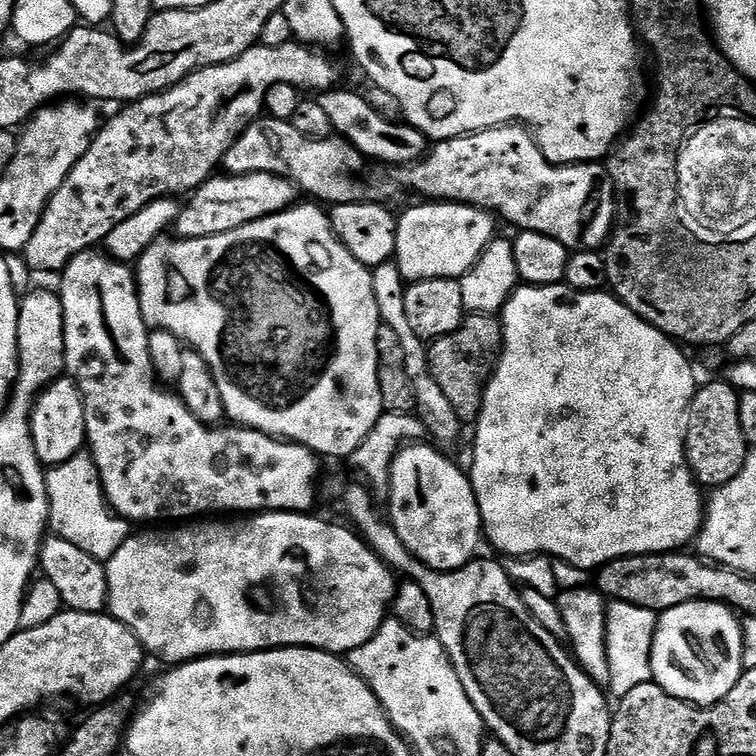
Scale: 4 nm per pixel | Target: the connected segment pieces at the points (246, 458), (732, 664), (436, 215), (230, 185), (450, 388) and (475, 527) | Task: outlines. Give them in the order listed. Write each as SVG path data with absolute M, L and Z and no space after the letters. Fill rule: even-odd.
M89 250L78 254L64 267L58 295L64 311L64 366L67 375L76 381L78 390L84 396L84 409L86 410L86 448L91 452L94 462L98 466L98 474L102 478L104 493L108 505L113 512L133 525L156 526L159 520L176 520L172 522L192 522L197 518L204 518L207 512L228 512L224 514L259 514L261 512L303 512L311 513L316 504L316 475L320 472L321 461L316 453L303 448L300 444L290 444L286 440L278 440L274 436L267 436L265 432L255 432L252 428L239 426L209 426L203 424L197 416L190 411L184 401L175 391L164 392L165 385L156 375L154 362L150 358L148 345L149 327L144 323L140 309L140 295L136 292L136 277L133 269L127 263L112 259L107 254Z
M686 602L659 613L652 646L652 680L666 694L687 704L716 704L740 681L745 671L740 653L740 628L712 628L708 602Z
M420 202L417 208L399 213L394 262L405 282L434 278L459 280L476 265L486 246L492 243L497 235L495 223L493 213L483 212L471 204Z
M216 174L183 201L174 232L181 240L226 234L230 230L238 230L238 226L246 226L250 222L285 212L297 203L296 195L298 189L295 182L274 174Z
M465 315L454 334L431 341L427 350L428 369L432 372L434 382L442 386L442 394L446 394L450 406L454 406L454 414L458 414L461 425L475 425L480 419L480 411L484 409L484 389L492 379L496 363L504 351L503 323L495 315Z
M412 442L401 448L392 463L392 482L386 495L388 508L392 511L392 528L409 552L434 571L450 572L466 566L477 555L476 547L482 544L482 525L480 507L469 473L465 469L463 472L454 461L447 460L439 451L443 452L428 442Z

